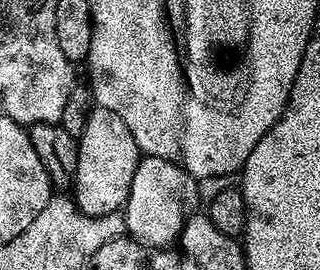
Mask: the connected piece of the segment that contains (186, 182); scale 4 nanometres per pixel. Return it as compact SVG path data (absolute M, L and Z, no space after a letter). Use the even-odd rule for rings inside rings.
M151 155L139 158L136 177L132 177L132 189L126 198L124 218L125 234L148 247L169 248L179 242L187 215L200 203L198 183L193 175L174 162Z

